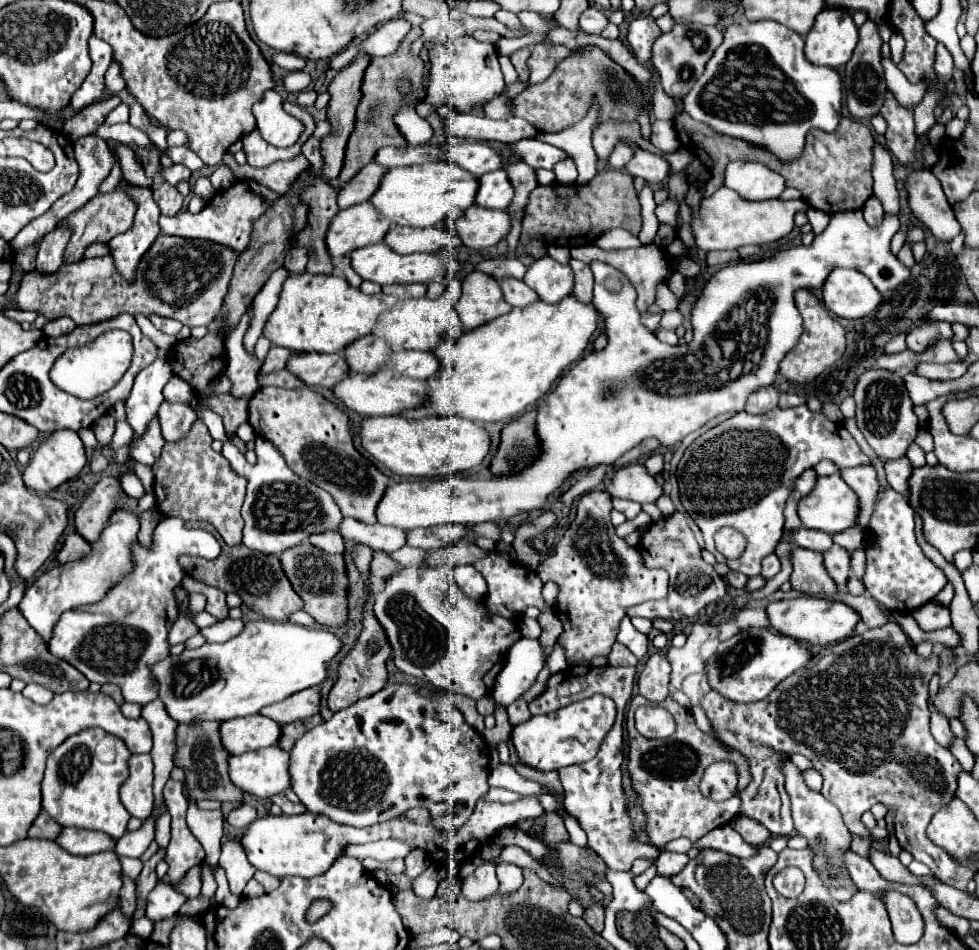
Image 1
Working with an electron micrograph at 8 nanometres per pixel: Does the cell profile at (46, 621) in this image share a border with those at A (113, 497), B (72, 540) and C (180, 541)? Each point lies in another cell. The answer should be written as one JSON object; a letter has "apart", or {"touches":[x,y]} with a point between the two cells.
{"A":{"touches":[108,521]},"B":{"touches":[78,559]},"C":{"touches":[98,599]}}

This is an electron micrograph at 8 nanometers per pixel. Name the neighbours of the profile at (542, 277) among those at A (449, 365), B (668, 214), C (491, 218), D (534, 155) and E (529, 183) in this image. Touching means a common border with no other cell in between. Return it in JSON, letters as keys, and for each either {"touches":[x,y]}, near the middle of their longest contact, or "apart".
{"A":{"touches":[555,302]},"B":"apart","C":"apart","D":"apart","E":"apart"}

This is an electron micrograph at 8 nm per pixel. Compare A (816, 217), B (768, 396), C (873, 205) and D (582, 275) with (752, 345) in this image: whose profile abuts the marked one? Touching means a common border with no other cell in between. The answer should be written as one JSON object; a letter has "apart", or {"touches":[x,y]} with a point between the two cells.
{"A":{"touches":[825,226]},"B":{"touches":[753,392]},"C":{"touches":[868,223]},"D":{"touches":[593,281]}}

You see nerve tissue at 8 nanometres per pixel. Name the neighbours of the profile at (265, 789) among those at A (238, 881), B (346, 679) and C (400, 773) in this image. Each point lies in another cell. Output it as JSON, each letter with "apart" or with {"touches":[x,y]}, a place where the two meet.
{"A":"apart","B":"apart","C":{"touches":[288,770]}}

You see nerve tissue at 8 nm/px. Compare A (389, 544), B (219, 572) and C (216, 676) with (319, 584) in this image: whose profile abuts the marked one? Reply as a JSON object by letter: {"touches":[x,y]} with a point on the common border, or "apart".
{"A":"apart","B":{"touches":[290,582]},"C":{"touches":[323,627]}}

